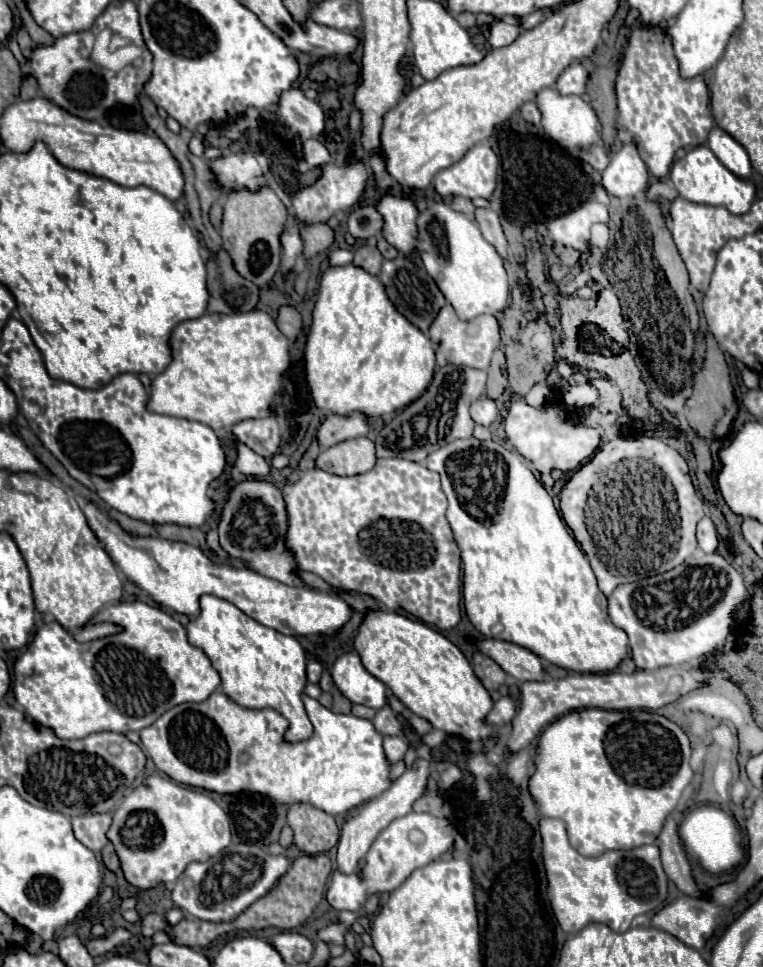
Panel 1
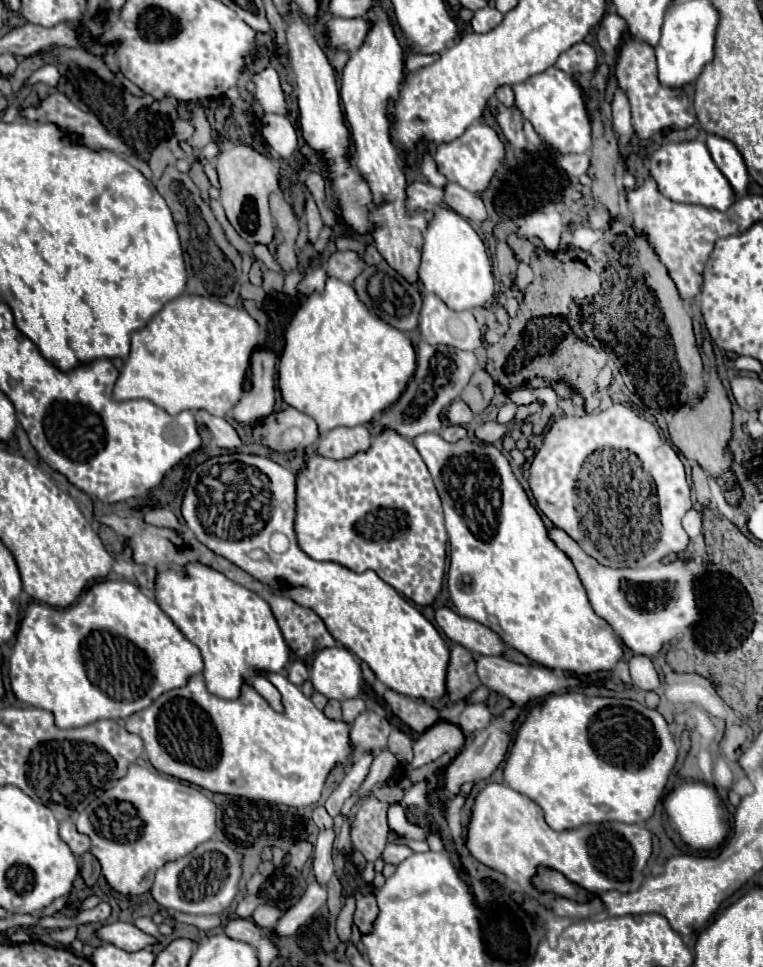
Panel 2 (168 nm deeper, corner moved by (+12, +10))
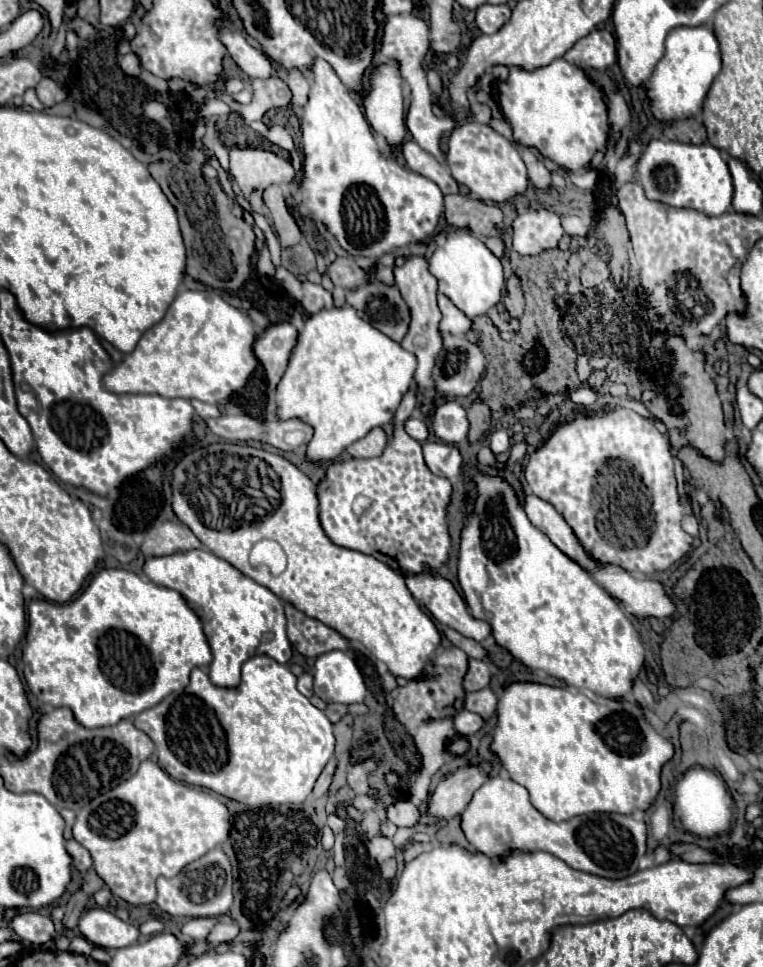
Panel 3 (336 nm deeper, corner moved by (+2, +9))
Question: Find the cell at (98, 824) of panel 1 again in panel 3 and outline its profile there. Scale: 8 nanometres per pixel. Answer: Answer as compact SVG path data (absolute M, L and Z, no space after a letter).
M71 839L71 841L67 841L65 847L67 847L67 853L73 859L73 869L75 871L87 871L87 869L91 869L93 859L91 859L89 851L83 845L79 845L75 839Z

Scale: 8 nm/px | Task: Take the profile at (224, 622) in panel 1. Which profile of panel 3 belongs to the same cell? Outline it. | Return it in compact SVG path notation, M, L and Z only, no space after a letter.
M191 549L163 557L149 557L145 559L143 573L153 583L179 591L199 613L213 651L209 679L215 685L237 687L241 665L253 655L269 655L277 663L287 663L291 659L291 643L285 631L281 599L267 587L241 575L227 561L205 549Z

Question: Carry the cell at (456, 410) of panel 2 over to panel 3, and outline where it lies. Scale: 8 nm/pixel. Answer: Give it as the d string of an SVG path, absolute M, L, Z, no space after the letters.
M457 401L441 403L431 415L431 429L441 441L447 441L451 445L461 443L469 431L465 409Z

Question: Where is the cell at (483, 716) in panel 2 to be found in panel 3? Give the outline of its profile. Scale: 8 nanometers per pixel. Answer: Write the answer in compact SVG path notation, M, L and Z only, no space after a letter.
M461 711L461 713L455 715L453 725L455 725L455 731L457 731L461 737L469 737L469 735L477 733L477 731L483 727L483 719L481 719L477 713Z

